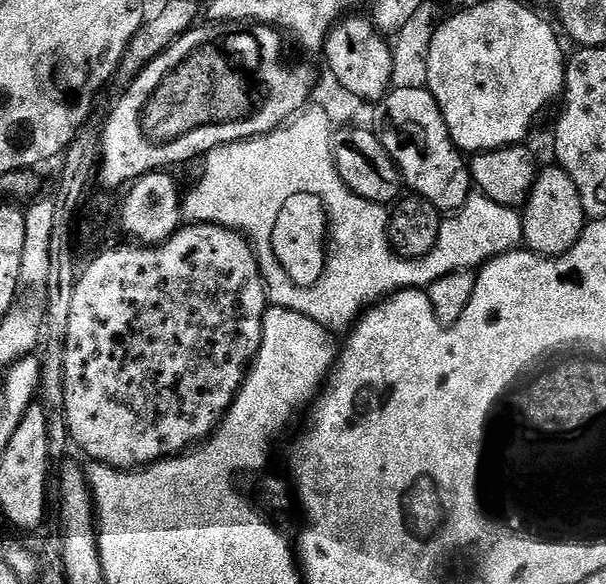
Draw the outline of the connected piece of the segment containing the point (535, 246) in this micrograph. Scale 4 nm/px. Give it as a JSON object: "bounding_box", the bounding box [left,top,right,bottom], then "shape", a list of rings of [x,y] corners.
{"bounding_box":[523,167,587,257],"shape":[[[560,167],[552,168],[542,168],[538,172],[537,181],[529,192],[529,200],[523,206],[524,244],[532,252],[542,253],[544,257],[560,257],[581,238],[581,232],[587,224],[585,208],[573,177]]]}

